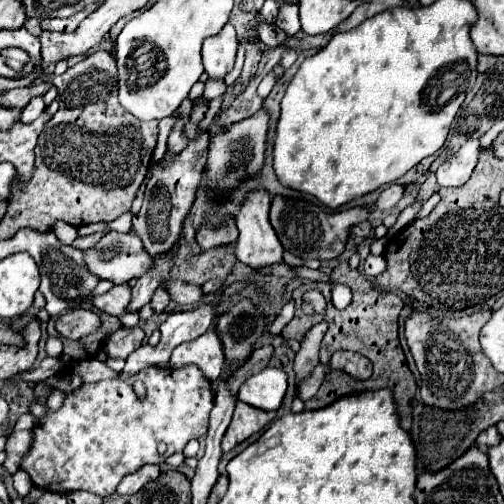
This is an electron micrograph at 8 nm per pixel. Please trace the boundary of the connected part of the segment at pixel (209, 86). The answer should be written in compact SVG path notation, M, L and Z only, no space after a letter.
M209 79L209 81L205 83L205 93L203 93L203 97L207 97L207 99L217 99L217 97L221 97L225 91L227 91L227 85L225 85L223 79L221 79L221 81Z

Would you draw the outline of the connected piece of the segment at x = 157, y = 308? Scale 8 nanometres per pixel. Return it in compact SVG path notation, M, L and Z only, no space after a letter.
M159 287L157 293L155 293L153 299L151 299L151 307L153 307L155 313L161 313L167 305L169 305L169 293L163 291L163 287Z

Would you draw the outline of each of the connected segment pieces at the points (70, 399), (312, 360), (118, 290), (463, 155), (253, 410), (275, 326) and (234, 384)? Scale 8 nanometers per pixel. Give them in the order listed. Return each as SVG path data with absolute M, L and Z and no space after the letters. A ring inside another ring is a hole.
M149 365L127 381L107 379L99 383L83 383L77 391L67 395L59 411L47 415L43 421L37 423L37 427L33 429L31 449L25 455L21 467L29 473L33 485L41 489L57 493L81 489L91 491L99 497L107 497L115 493L115 487L127 473L137 471L147 463L163 465L167 457L183 451L191 439L199 439L201 435L205 435L209 429L209 413L213 409L213 403L215 395L211 389L211 381L201 373L197 365L167 369ZM135 381L145 383L147 391L143 399L137 397L137 393L133 391Z
M315 323L307 333L305 339L301 341L301 349L295 355L295 373L297 373L297 381L305 379L311 369L319 363L319 347L321 347L321 339L327 331L327 323Z
M127 283L115 285L105 295L93 297L93 305L109 315L123 315L127 313L127 307L131 303L131 287Z
M471 139L451 159L441 163L435 173L439 186L459 187L463 185L477 165L477 153L479 153L479 141Z
M237 401L235 413L233 413L233 421L223 437L223 451L231 451L237 443L249 439L251 435L259 433L263 427L267 427L273 419L277 417L275 411L261 411L253 405L247 405L243 401Z
M291 299L282 308L279 316L274 320L274 322L269 327L269 332L271 334L279 334L282 329L290 322L295 314L295 303Z
M271 345L263 346L259 349L255 349L250 359L229 378L229 389L233 394L237 394L240 386L251 375L259 373L268 366L270 358L273 353Z

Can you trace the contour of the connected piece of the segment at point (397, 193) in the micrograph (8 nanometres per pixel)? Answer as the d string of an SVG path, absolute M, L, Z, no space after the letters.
M393 183L393 185L389 185L389 187L379 195L375 207L381 209L381 211L389 211L389 209L393 209L393 207L397 205L397 201L399 201L401 197L403 197L403 187L401 187L399 183Z

